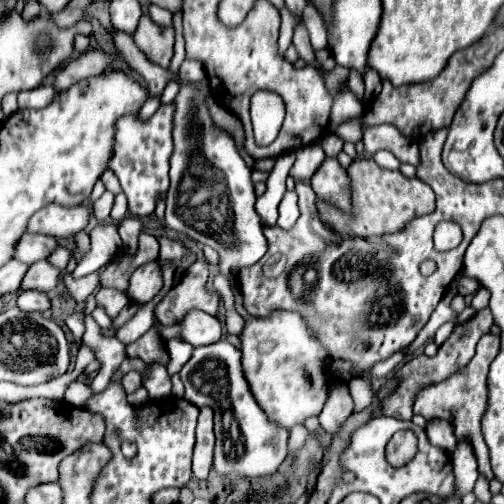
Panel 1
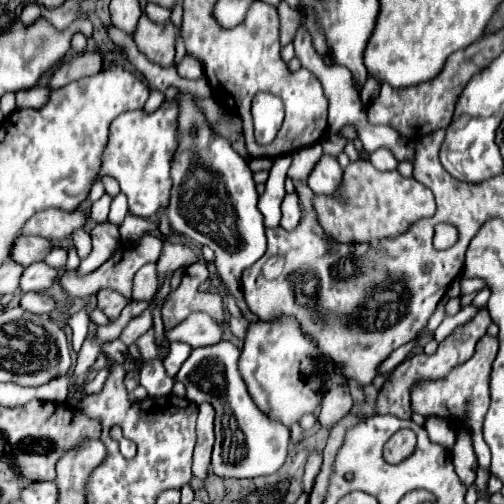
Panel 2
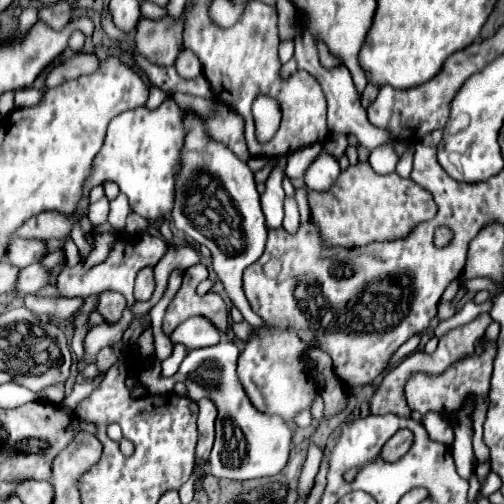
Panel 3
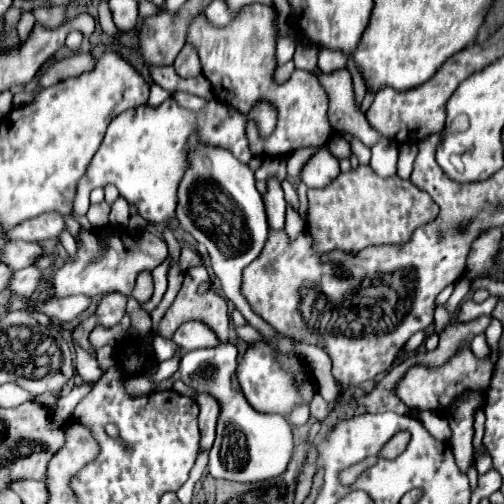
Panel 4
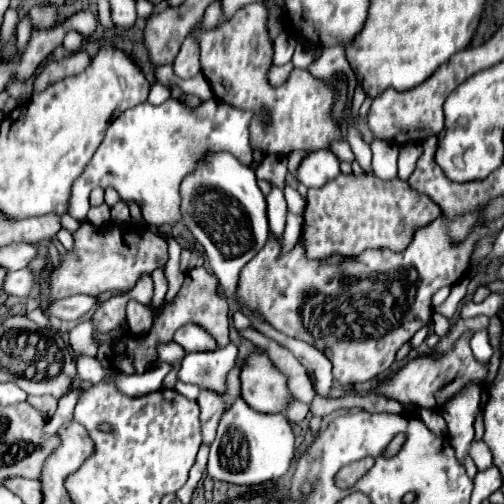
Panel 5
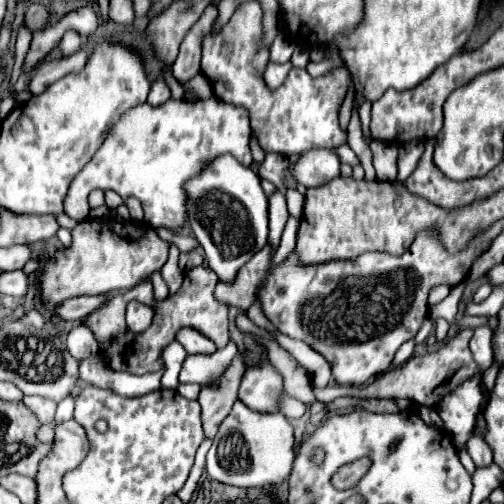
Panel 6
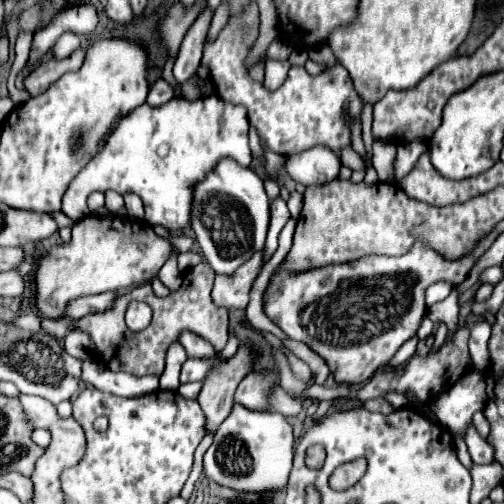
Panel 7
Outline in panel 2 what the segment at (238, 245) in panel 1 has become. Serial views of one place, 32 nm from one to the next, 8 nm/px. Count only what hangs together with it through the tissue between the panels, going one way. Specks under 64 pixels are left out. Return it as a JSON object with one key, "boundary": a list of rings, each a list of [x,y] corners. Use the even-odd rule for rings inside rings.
{"boundary":[[[180,92],[178,96],[178,148],[172,160],[172,190],[170,190],[170,202],[166,208],[166,216],[170,222],[170,228],[174,232],[180,232],[192,240],[196,240],[202,246],[210,246],[216,252],[216,268],[220,278],[226,282],[228,290],[232,292],[232,296],[238,302],[238,308],[242,308],[242,314],[252,322],[258,320],[256,316],[252,316],[252,312],[248,312],[242,292],[240,292],[240,274],[244,268],[252,266],[254,262],[258,262],[264,252],[266,252],[266,234],[264,234],[264,222],[262,222],[262,214],[256,208],[258,202],[258,194],[256,194],[256,186],[252,180],[252,170],[248,168],[246,160],[242,156],[238,156],[238,152],[232,148],[232,144],[228,140],[224,140],[224,136],[218,136],[212,128],[212,124],[208,122],[204,110],[198,106],[198,96],[192,92]]]}

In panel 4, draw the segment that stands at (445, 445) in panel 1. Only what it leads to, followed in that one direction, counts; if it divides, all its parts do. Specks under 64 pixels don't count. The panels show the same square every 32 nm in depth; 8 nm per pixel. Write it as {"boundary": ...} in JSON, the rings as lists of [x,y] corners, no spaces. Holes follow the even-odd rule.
{"boundary":[[[420,412],[420,420],[432,438],[436,438],[440,442],[450,442],[452,430],[450,430],[448,420],[444,416],[440,416],[440,412]]]}

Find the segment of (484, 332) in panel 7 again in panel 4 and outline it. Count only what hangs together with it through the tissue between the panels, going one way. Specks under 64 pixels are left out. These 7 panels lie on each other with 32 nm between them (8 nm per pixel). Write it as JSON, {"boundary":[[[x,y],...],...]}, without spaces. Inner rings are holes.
{"boundary":[[[484,334],[476,336],[476,340],[472,340],[472,352],[476,356],[488,356],[490,354],[490,346],[486,344],[486,336]]]}

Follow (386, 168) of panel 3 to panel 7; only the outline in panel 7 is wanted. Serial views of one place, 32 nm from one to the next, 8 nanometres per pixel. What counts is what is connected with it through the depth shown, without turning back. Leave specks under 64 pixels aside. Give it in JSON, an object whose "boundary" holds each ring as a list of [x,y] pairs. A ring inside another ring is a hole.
{"boundary":[[[374,140],[372,144],[372,164],[378,172],[380,182],[394,180],[394,158],[396,158],[396,144]]]}

